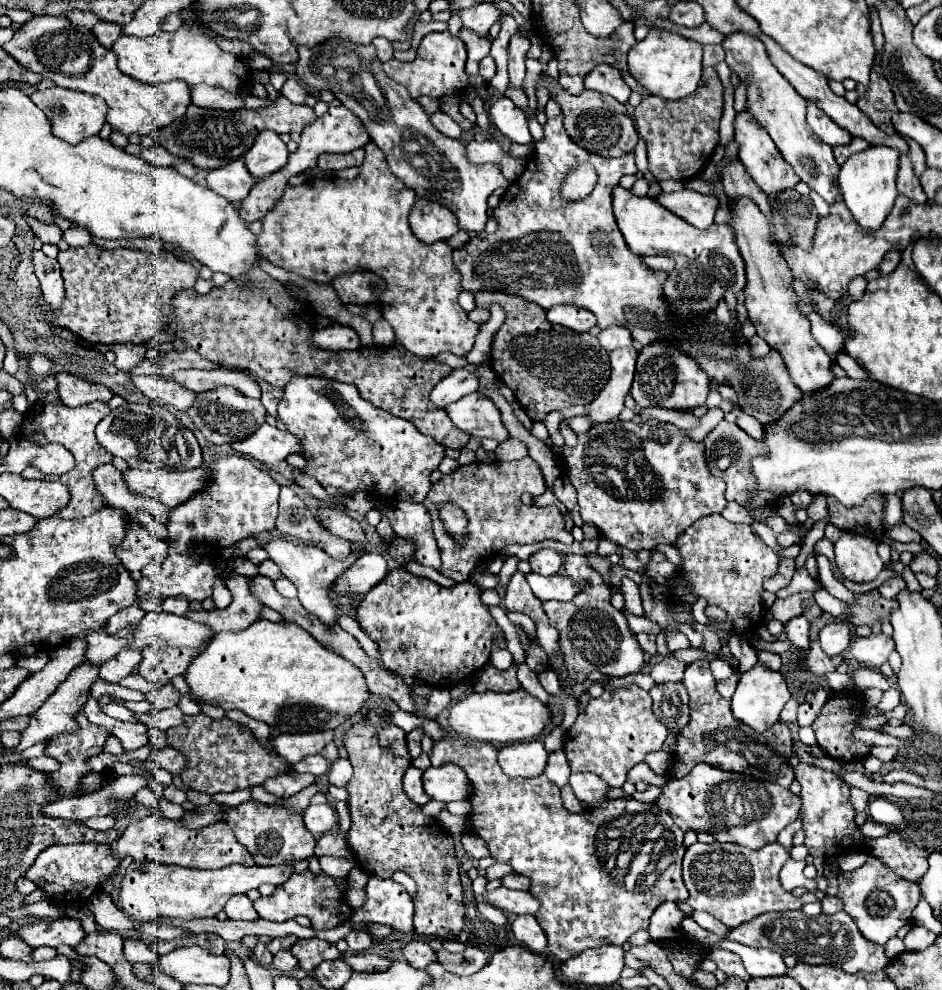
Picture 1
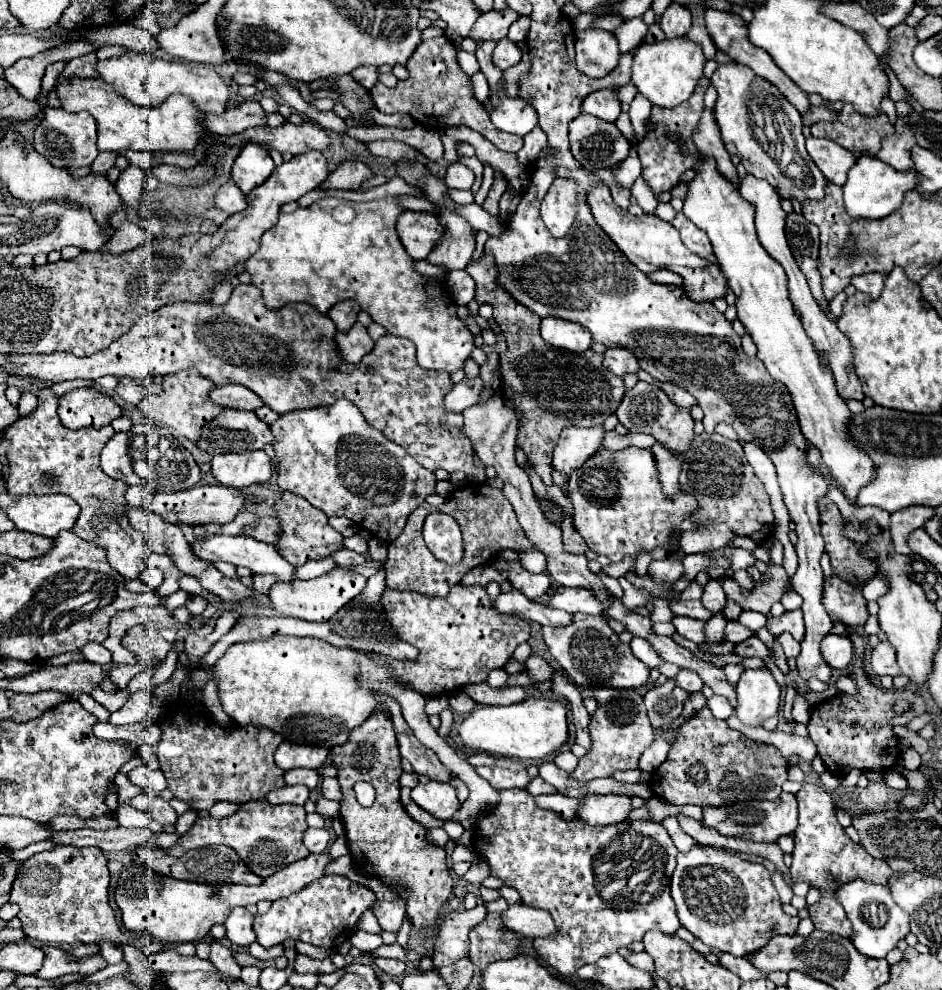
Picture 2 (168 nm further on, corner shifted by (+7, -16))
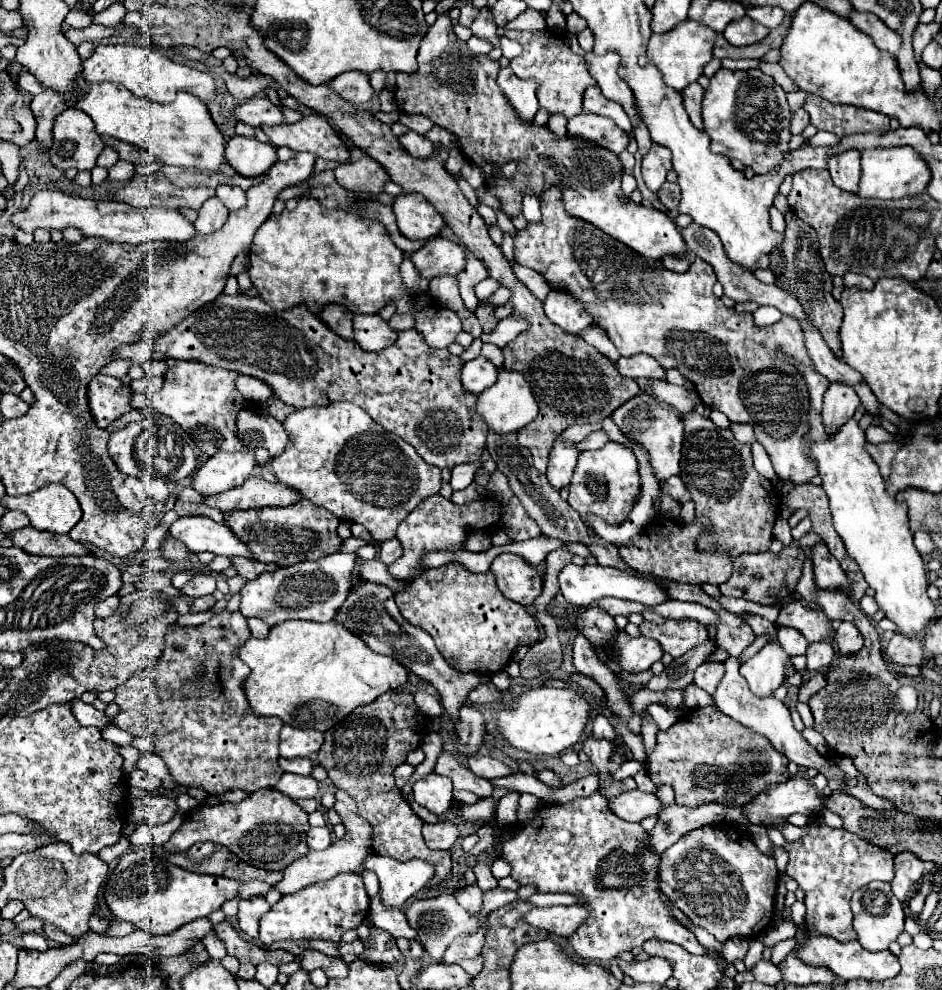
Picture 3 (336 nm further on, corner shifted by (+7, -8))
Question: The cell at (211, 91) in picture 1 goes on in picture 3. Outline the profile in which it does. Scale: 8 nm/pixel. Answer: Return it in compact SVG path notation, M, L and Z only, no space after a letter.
M255 96L235 108L237 120L249 126L279 126L285 122L281 106L269 102L265 96Z

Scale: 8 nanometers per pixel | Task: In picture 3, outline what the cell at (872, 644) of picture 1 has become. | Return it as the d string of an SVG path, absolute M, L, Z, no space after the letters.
M895 632L895 636L887 642L885 658L899 666L919 666L923 662L923 642L919 638L907 638Z

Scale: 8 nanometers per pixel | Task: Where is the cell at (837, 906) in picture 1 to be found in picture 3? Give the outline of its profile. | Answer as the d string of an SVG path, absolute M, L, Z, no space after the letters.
M811 824L797 844L785 846L789 852L787 874L799 882L805 892L805 926L811 936L831 936L839 942L857 940L853 930L853 912L849 908L851 894L871 880L893 880L893 854L877 848L847 830L831 830L825 824Z

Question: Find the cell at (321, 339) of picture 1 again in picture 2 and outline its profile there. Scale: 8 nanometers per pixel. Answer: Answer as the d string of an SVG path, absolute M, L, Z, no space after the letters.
M353 324L349 332L337 332L335 344L337 344L339 356L349 364L361 362L361 358L369 354L375 346L367 334L367 328L363 328L361 324Z

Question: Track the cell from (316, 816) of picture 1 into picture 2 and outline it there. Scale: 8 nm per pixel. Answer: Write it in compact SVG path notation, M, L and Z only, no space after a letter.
M307 828L303 842L309 852L325 852L329 848L329 832L325 828Z

